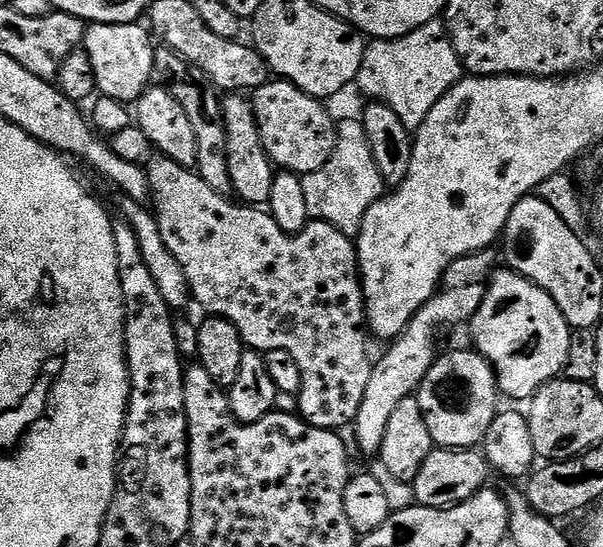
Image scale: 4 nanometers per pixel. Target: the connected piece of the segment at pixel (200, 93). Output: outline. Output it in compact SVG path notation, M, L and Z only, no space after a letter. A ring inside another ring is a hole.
M160 47L155 53L155 70L158 79L181 102L185 114L189 114L189 122L193 126L193 134L197 134L197 162L194 171L199 173L213 190L227 194L232 191L229 178L229 142L227 141L227 123L223 121L223 101L220 89L197 66L193 66L181 54L171 48Z

